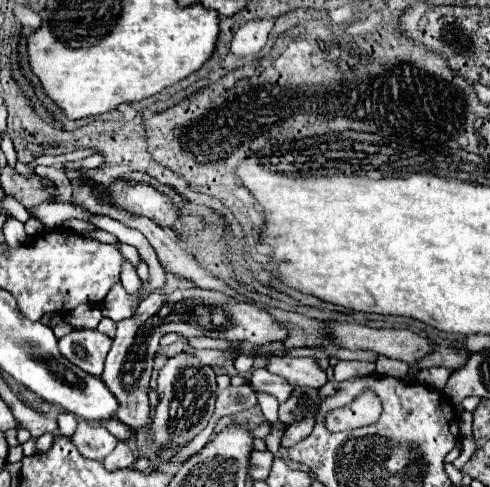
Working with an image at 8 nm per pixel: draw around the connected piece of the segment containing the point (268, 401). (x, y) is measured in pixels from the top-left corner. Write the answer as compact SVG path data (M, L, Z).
M257 392L258 404L268 422L270 424L276 423L279 420L278 408L279 402L271 395Z

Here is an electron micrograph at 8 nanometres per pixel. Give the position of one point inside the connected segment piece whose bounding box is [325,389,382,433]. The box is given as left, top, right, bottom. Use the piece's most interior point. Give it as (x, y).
(366, 408)

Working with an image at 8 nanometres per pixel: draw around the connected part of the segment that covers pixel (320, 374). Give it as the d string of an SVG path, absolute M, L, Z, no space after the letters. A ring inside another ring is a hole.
M272 357L268 359L268 371L282 375L288 379L292 387L316 387L320 389L322 385L328 383L326 371L320 369L316 359L294 359L294 357Z

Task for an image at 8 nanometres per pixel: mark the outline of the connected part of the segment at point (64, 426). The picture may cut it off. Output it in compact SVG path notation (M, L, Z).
M60 413L60 415L58 415L60 433L62 433L66 439L72 441L72 435L74 435L74 431L76 431L76 425L78 425L78 421L76 421L76 417L74 417L72 413Z

